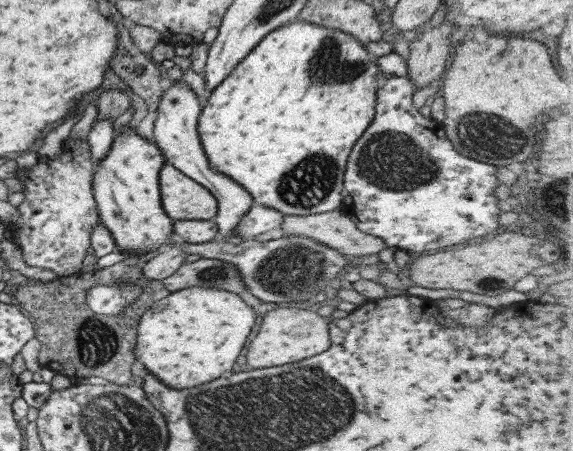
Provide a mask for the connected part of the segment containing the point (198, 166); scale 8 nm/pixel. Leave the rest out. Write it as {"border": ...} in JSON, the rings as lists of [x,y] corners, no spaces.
{"border":[[[182,80],[172,84],[164,82],[164,84],[155,110],[156,118],[152,128],[154,143],[170,166],[201,184],[215,198],[217,215],[212,220],[216,224],[217,231],[224,235],[222,242],[236,242],[233,241],[237,238],[236,224],[248,212],[247,208],[250,208],[253,200],[238,183],[209,167],[197,133],[197,118],[201,108],[194,92]]]}

